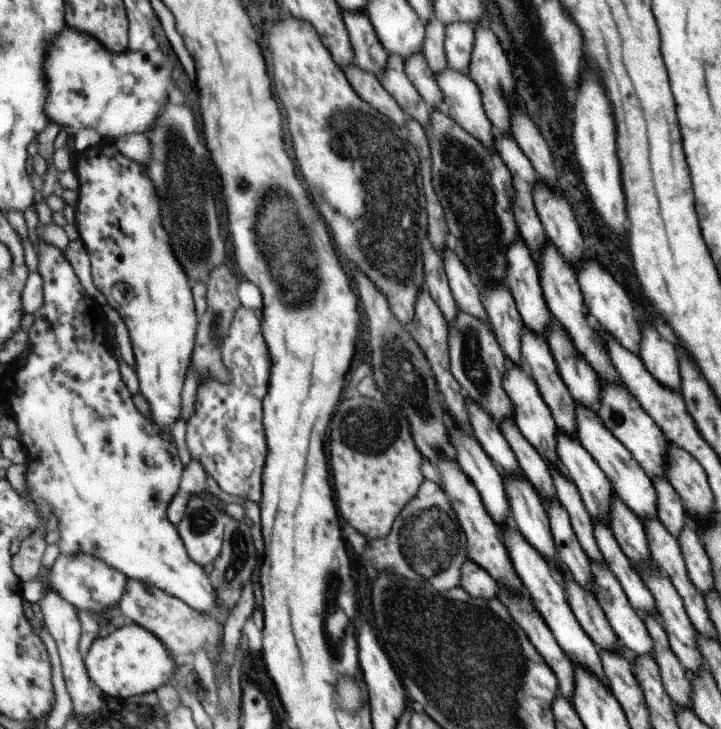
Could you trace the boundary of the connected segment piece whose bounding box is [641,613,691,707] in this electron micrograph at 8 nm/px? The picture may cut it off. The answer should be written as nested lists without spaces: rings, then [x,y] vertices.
[[[649,613],[641,614],[646,631],[652,640],[652,657],[657,663],[659,678],[673,704],[687,707],[690,704],[689,673],[670,649],[667,635],[660,622]]]

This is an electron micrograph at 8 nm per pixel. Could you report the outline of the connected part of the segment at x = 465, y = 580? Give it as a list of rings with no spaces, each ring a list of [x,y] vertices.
[[[466,560],[461,566],[461,582],[458,584],[472,598],[489,600],[497,596],[498,585],[490,573],[485,572],[475,561]]]

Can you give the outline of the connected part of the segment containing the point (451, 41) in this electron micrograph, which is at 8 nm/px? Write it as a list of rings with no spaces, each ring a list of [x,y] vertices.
[[[455,22],[444,26],[442,48],[445,52],[446,68],[467,76],[473,42],[472,25],[465,24],[465,22]]]

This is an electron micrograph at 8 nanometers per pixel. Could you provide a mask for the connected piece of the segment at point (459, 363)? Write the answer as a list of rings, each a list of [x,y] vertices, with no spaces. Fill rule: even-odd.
[[[458,312],[455,320],[448,328],[447,352],[449,357],[449,372],[453,380],[457,380],[464,395],[473,400],[483,412],[488,412],[491,418],[501,427],[502,420],[511,420],[514,415],[513,402],[503,388],[507,360],[505,353],[498,344],[497,337],[490,325],[483,324],[475,316]]]

